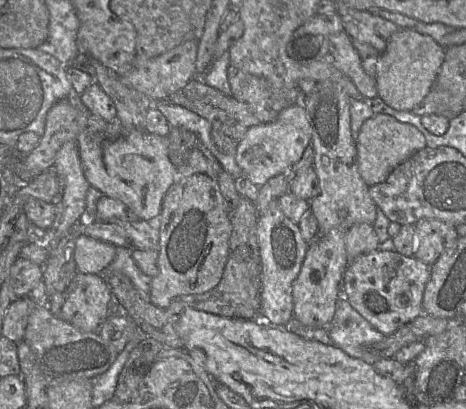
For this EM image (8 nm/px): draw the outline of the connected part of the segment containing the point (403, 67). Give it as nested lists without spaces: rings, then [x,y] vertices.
[[[399,28],[391,35],[386,50],[377,61],[375,80],[378,96],[396,110],[411,111],[431,90],[444,61],[445,49],[431,36],[411,28]]]

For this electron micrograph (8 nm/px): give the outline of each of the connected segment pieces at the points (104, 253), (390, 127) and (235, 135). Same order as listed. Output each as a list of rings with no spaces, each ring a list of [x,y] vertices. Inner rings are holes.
[[[79,235],[75,243],[76,271],[81,274],[101,274],[112,263],[116,247],[94,238]]]
[[[374,114],[362,124],[356,139],[358,171],[370,187],[385,181],[391,171],[426,147],[426,139],[417,127],[399,122],[388,114]]]
[[[195,76],[183,88],[170,94],[166,100],[208,120],[211,125],[211,138],[215,146],[221,153],[226,155],[235,155],[236,148],[248,129],[260,124],[249,105],[208,86],[201,77]]]

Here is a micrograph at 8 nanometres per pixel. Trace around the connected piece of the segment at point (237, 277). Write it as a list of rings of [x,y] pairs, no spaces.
[[[230,254],[222,279],[214,289],[204,294],[181,295],[175,300],[182,301],[195,310],[222,317],[254,320],[260,315],[261,288],[259,283],[248,278],[247,267],[240,257]]]

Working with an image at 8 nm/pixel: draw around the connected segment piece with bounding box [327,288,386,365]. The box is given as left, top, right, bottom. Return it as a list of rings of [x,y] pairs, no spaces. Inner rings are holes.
[[[339,289],[336,309],[327,331],[333,344],[354,358],[373,365],[381,357],[371,351],[371,345],[386,336],[374,328],[349,303],[345,291]]]

